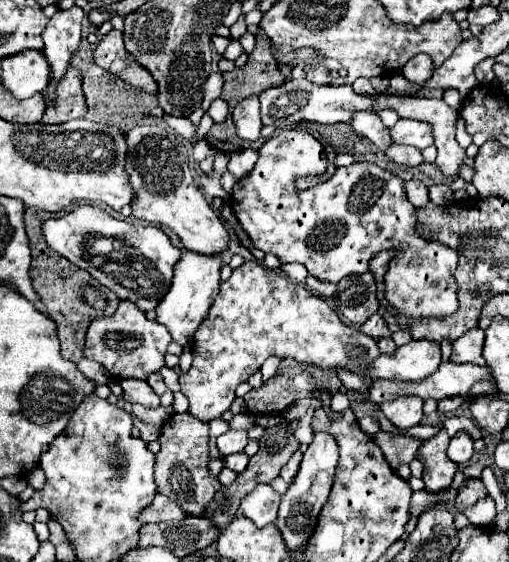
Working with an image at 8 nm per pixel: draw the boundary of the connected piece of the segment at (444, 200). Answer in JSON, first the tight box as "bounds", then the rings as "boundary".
{"bounds":[429,184,453,204],"boundary":[[[437,184],[429,188],[429,198],[433,204],[449,204],[453,202],[453,190],[447,184]]]}

